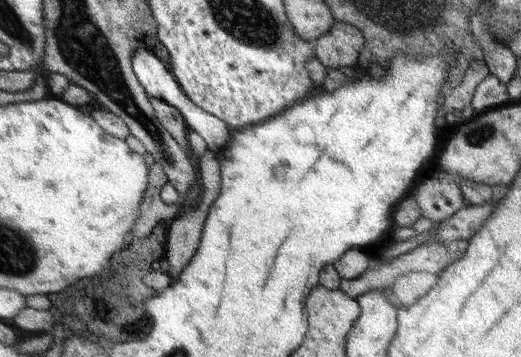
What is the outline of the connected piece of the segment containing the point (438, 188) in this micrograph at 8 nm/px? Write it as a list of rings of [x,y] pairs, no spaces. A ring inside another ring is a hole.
[[[429,175],[411,194],[419,204],[423,218],[429,218],[434,224],[451,218],[466,202],[460,186],[453,182],[441,182]]]

